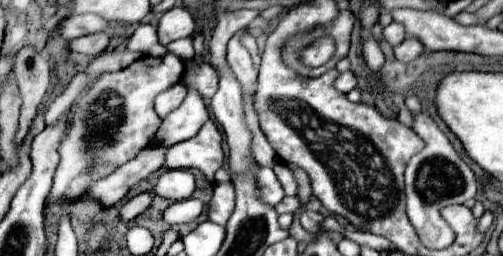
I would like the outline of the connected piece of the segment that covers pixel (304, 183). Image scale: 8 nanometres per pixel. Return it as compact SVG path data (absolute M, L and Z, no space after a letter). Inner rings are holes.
M288 166L292 172L294 172L294 176L296 176L296 180L298 180L298 196L300 196L300 200L306 204L308 202L308 198L312 196L312 190L310 190L310 180L308 180L308 176L300 170L300 168L296 168L296 166Z

